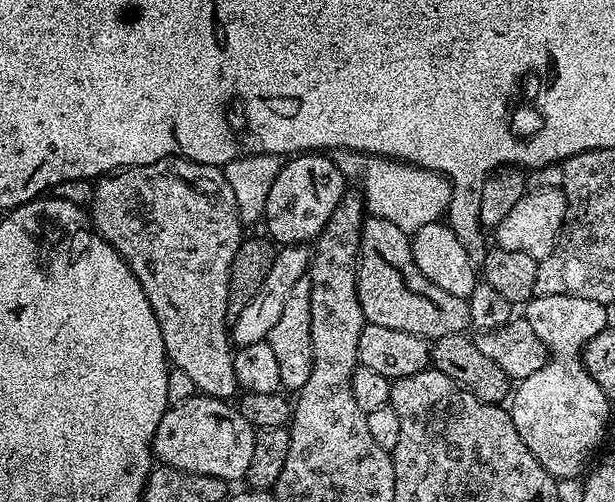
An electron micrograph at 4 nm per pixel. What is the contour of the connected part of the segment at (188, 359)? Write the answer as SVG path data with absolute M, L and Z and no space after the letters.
M163 158L154 164L145 166L129 166L123 170L117 170L107 176L101 177L95 183L93 200L90 205L90 217L92 225L99 234L116 249L126 260L126 264L132 269L132 275L142 284L142 292L146 292L146 300L150 300L150 308L154 308L154 316L158 320L158 328L162 332L162 344L164 353L171 365L177 370L186 372L194 379L197 391L201 395L210 398L223 398L232 400L237 397L238 387L234 376L234 350L230 345L230 315L228 313L228 289L230 288L230 268L234 264L234 256L238 252L246 230L242 225L238 203L234 198L234 191L226 180L223 169L210 164L198 164L189 158Z

